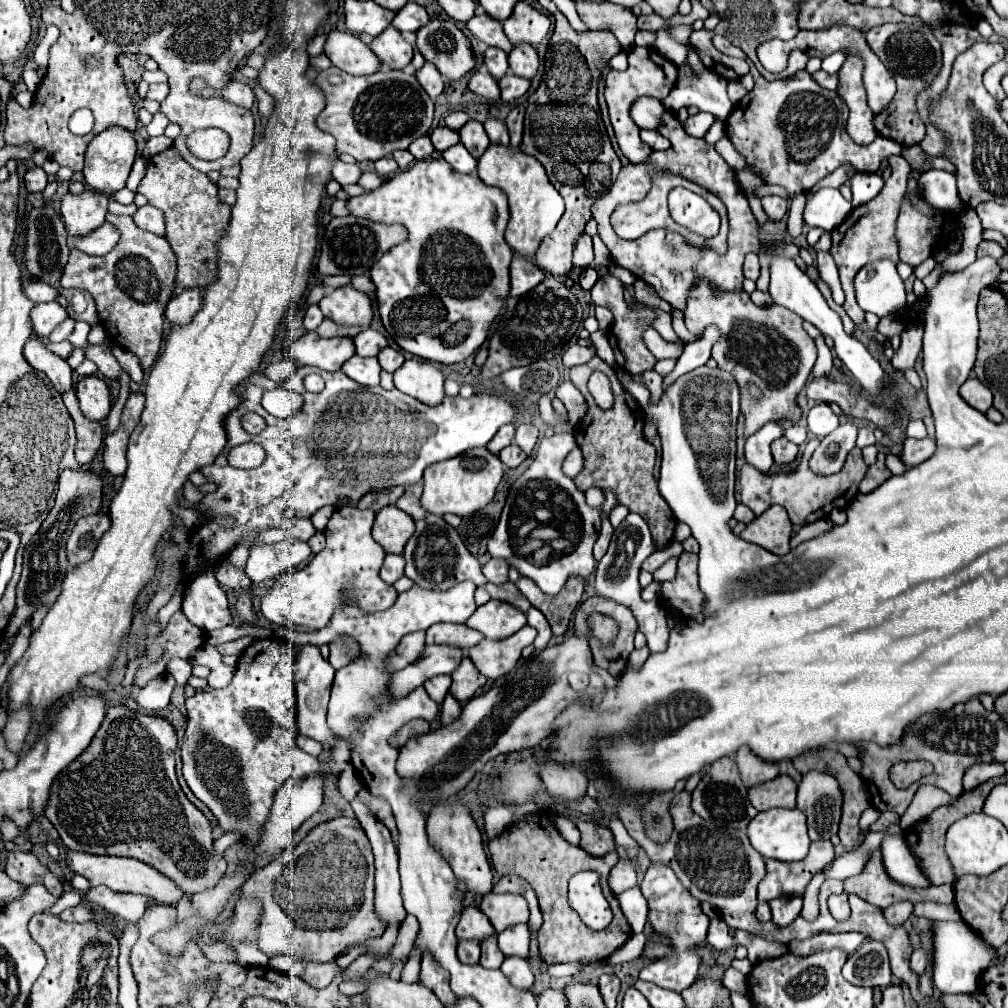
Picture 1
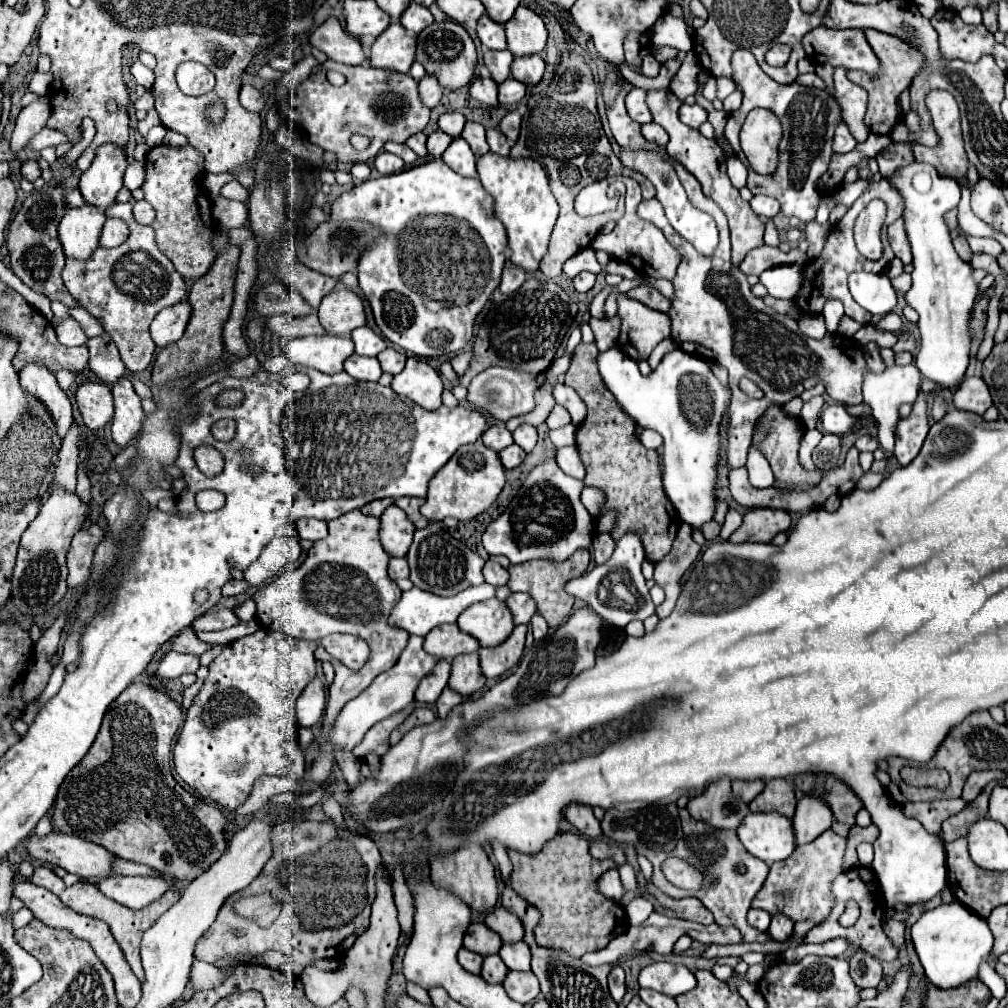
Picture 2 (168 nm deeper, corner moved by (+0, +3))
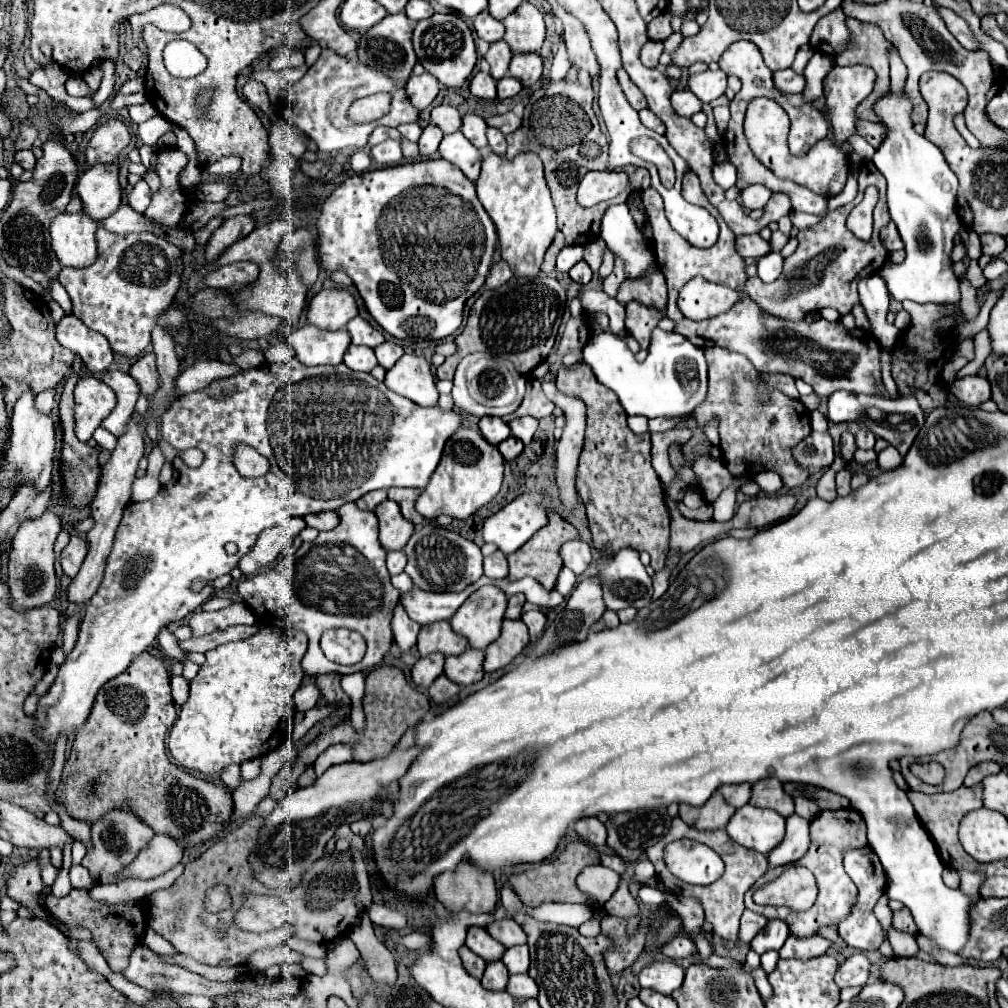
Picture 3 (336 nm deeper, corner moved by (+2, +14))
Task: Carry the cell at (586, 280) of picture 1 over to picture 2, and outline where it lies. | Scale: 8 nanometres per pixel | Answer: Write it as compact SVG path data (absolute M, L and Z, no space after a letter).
M583 271L583 273L579 273L579 275L573 279L573 285L575 285L575 289L577 289L579 293L587 293L587 291L595 285L595 275L589 273L589 271Z

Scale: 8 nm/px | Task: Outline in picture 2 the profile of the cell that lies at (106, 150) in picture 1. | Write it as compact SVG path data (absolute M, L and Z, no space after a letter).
M101 145L95 153L95 159L87 171L83 171L79 181L79 191L89 205L105 211L115 203L119 189L123 187L123 173L127 169L125 147L119 145Z

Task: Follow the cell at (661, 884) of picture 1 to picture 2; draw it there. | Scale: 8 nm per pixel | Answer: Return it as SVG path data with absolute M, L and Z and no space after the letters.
M651 963L645 969L641 969L639 975L641 987L655 989L671 997L691 991L695 983L695 975L685 965L677 963Z

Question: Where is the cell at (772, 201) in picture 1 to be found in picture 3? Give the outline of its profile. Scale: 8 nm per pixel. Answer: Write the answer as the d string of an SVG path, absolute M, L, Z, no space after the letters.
M753 184L753 186L747 186L743 192L741 192L741 202L747 210L755 210L755 208L763 208L767 204L767 200L771 198L771 190L761 186L761 184Z

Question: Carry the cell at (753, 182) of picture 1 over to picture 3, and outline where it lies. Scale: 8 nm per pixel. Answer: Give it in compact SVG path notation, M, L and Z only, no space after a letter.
M723 162L721 166L713 166L713 180L715 180L721 188L729 190L731 186L735 186L735 178L737 178L737 170L733 170L731 164Z

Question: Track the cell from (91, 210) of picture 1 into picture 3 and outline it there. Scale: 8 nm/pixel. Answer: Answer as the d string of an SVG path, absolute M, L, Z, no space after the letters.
M83 210L59 214L51 224L51 248L63 268L87 268L97 260L97 222Z

